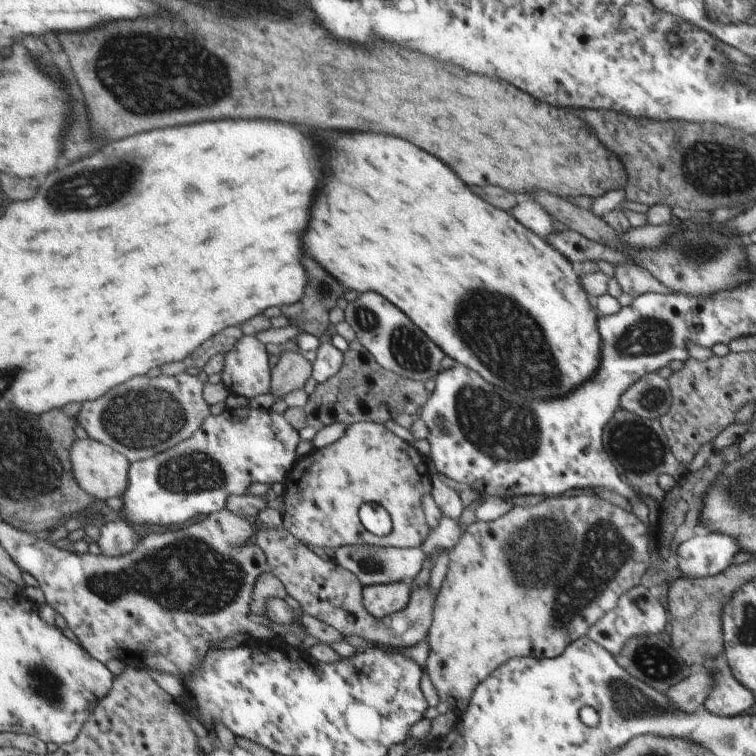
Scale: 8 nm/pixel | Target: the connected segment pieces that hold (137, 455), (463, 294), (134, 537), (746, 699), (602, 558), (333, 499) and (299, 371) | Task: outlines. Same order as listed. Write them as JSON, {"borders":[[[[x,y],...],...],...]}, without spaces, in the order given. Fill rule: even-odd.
{"borders":[[[[188,372],[177,375],[163,374],[158,377],[139,376],[113,388],[101,399],[86,401],[78,414],[78,421],[94,440],[113,446],[135,463],[178,446],[200,430],[206,419],[212,415],[211,404],[205,395],[205,386],[198,376]]],[[[350,132],[344,136],[334,136],[330,140],[324,140],[324,144],[330,148],[330,156],[326,156],[328,170],[324,172],[326,178],[322,180],[324,186],[320,186],[318,196],[314,198],[310,210],[310,224],[302,234],[304,238],[302,246],[326,272],[330,272],[344,286],[344,290],[354,288],[358,292],[366,290],[382,292],[382,296],[386,296],[386,300],[394,300],[394,304],[398,304],[398,308],[402,308],[406,316],[414,316],[414,324],[418,324],[418,328],[426,328],[430,340],[438,340],[438,344],[446,348],[446,354],[450,358],[454,358],[457,363],[466,364],[468,368],[474,368],[476,372],[482,372],[482,376],[486,376],[486,380],[490,380],[492,384],[498,384],[500,388],[518,392],[532,400],[564,396],[574,386],[582,384],[584,380],[596,374],[600,362],[600,346],[602,346],[596,324],[598,316],[590,306],[588,296],[582,290],[578,276],[570,266],[571,262],[558,252],[558,249],[552,248],[544,238],[527,229],[521,221],[514,220],[515,216],[486,204],[482,198],[472,194],[472,190],[446,164],[442,164],[438,158],[430,156],[428,152],[420,150],[418,146],[402,138],[376,132]]],[[[116,520],[109,522],[101,529],[101,537],[98,542],[102,547],[102,554],[111,557],[129,555],[137,550],[142,537],[136,534],[134,526],[128,521]]],[[[710,661],[708,667],[715,672],[715,683],[703,706],[711,713],[725,717],[746,712],[755,702],[752,691],[739,682],[729,668],[715,667],[714,662]]],[[[595,495],[590,496],[561,496],[544,499],[536,506],[513,507],[493,521],[477,521],[465,527],[465,532],[459,542],[449,552],[449,567],[446,578],[437,592],[433,619],[425,641],[429,646],[426,659],[426,674],[430,678],[439,700],[448,704],[450,711],[463,714],[469,707],[469,700],[473,692],[484,680],[497,670],[501,664],[514,657],[552,658],[560,656],[569,644],[576,643],[583,636],[589,636],[591,629],[600,622],[601,618],[616,608],[626,591],[647,583],[650,568],[657,566],[659,560],[654,560],[654,532],[650,530],[650,523],[638,518],[634,508],[621,508]]],[[[358,422],[349,428],[348,433],[344,433],[340,440],[334,444],[325,447],[324,450],[312,450],[311,452],[302,456],[297,463],[294,463],[292,470],[289,472],[289,478],[284,482],[284,513],[283,527],[288,532],[293,533],[299,541],[303,543],[313,544],[320,546],[320,548],[340,548],[350,545],[372,545],[377,547],[398,547],[401,549],[407,548],[422,548],[422,544],[426,544],[426,540],[430,540],[431,528],[426,522],[426,514],[424,514],[421,498],[423,494],[431,492],[434,486],[433,474],[436,472],[434,463],[431,462],[430,455],[423,455],[422,451],[414,444],[410,444],[410,440],[403,440],[402,436],[398,436],[398,432],[394,432],[394,428],[386,428],[384,423],[375,422]],[[366,504],[379,504],[383,506],[388,514],[391,516],[392,530],[390,534],[379,537],[370,532],[370,528],[366,528],[366,524],[362,524],[362,508],[366,508]]],[[[291,344],[286,346],[280,360],[273,368],[273,387],[269,392],[279,400],[292,391],[304,388],[313,372],[313,366],[304,357],[303,353]]]]}

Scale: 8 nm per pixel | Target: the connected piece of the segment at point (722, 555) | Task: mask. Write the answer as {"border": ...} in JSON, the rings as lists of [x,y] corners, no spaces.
{"border":[[[699,528],[696,536],[678,545],[676,551],[678,555],[678,568],[680,568],[680,572],[684,574],[684,577],[692,580],[713,577],[719,572],[730,569],[732,566],[731,560],[739,551],[738,544],[736,544],[733,538]]]}

